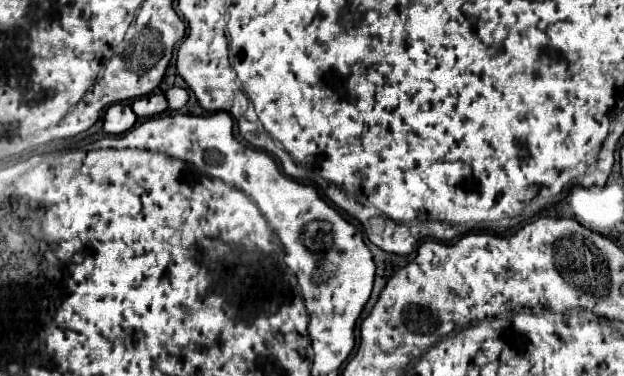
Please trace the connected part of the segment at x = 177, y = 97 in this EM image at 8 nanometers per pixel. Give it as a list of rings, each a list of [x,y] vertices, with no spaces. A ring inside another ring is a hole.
[[[170,88],[170,90],[166,92],[166,100],[168,100],[168,106],[170,106],[172,110],[178,110],[178,108],[182,108],[182,106],[186,104],[188,92],[186,92],[184,88]]]

